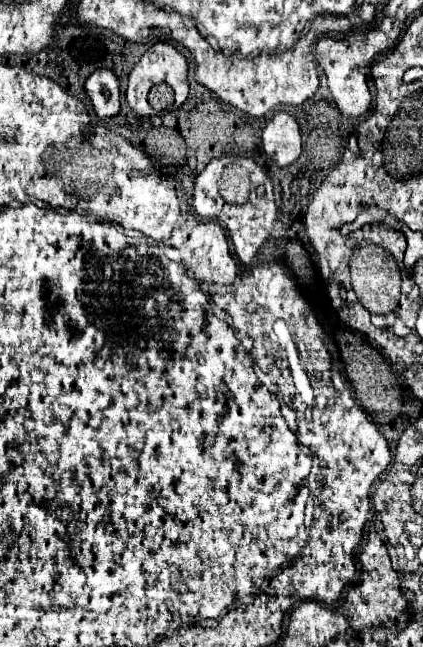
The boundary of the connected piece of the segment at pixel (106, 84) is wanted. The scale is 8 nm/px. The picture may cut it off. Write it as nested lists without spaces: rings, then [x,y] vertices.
[[[96,69],[84,83],[94,113],[104,119],[120,111],[120,83],[110,69]]]

